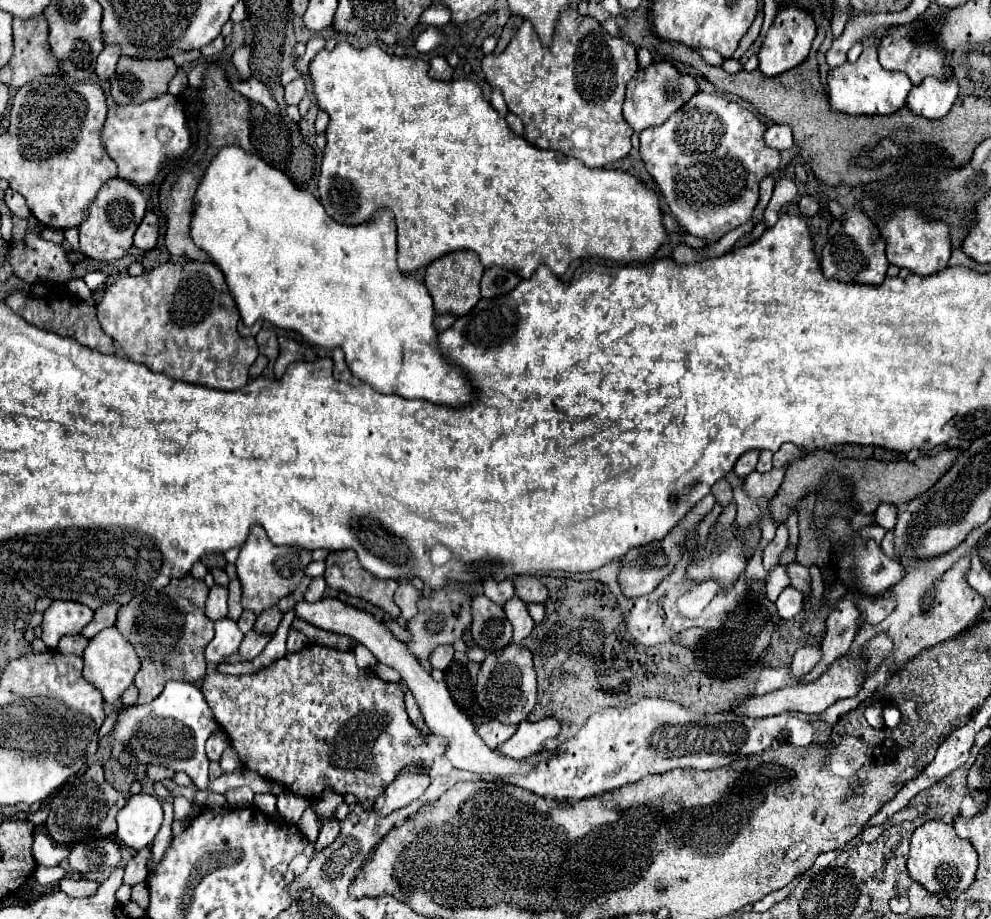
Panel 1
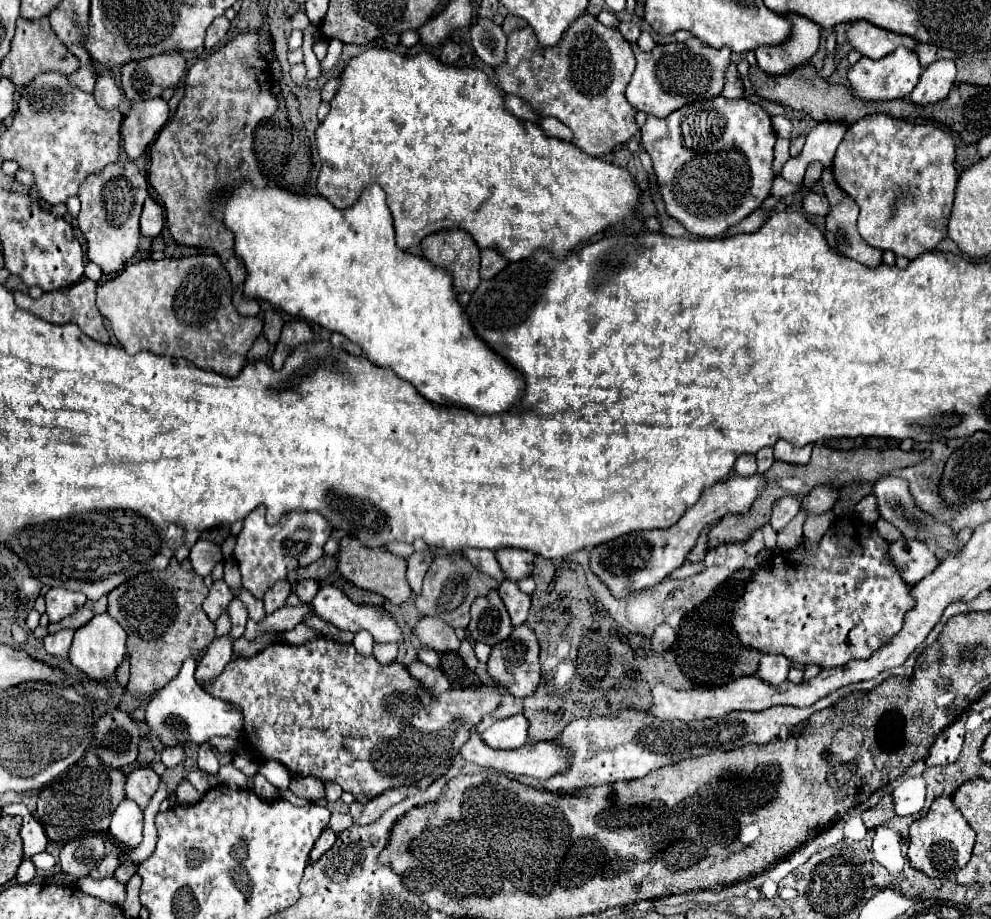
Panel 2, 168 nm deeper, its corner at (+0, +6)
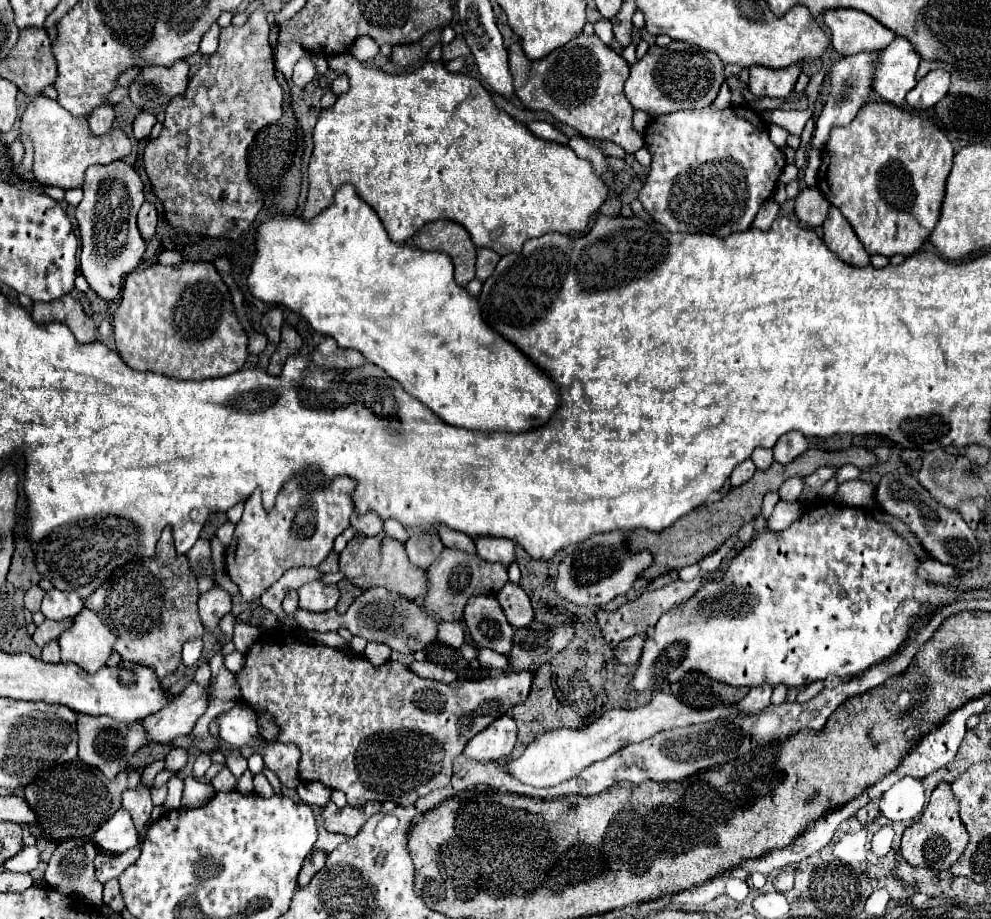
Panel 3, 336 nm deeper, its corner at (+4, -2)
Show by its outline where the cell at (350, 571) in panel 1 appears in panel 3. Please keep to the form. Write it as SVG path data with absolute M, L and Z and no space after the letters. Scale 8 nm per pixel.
M356 534L344 548L344 552L340 554L340 572L360 590L370 590L376 586L386 588L388 592L396 592L404 598L416 600L422 598L426 592L426 572L416 568L406 552L404 546L392 538L388 538L386 534L378 534L374 538Z

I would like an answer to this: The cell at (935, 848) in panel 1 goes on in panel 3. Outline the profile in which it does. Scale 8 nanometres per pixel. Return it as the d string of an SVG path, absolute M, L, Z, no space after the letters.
M942 782L932 792L930 804L926 806L920 820L914 822L910 828L906 828L902 836L902 856L910 866L922 866L930 870L948 870L966 850L968 838L970 836L958 816L958 800L954 798L950 786Z

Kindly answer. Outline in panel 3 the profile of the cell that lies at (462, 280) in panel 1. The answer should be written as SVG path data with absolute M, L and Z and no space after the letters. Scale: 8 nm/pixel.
M450 220L430 222L414 234L412 242L420 250L434 250L448 254L456 266L458 286L466 286L474 278L476 246L460 224Z

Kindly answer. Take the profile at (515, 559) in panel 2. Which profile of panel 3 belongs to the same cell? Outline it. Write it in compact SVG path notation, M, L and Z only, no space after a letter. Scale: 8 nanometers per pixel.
M476 538L474 540L478 556L486 562L500 562L504 566L510 566L516 562L516 544L508 542L506 538Z

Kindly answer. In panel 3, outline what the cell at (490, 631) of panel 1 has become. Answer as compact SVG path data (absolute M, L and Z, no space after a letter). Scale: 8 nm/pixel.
M494 596L472 598L464 610L464 622L478 648L490 648L500 654L510 652L514 630Z

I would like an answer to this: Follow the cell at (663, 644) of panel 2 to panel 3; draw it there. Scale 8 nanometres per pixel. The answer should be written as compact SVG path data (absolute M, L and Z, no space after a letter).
M632 636L632 638L628 638L628 640L624 640L624 642L618 644L616 658L622 664L636 666L638 660L640 660L640 654L642 654L642 646L644 646L644 636Z

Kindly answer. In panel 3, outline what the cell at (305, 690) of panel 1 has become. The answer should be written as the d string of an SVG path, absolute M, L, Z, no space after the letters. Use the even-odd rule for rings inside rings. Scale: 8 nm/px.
M270 630L270 634L264 634L248 650L248 654L246 654L246 666L240 672L236 672L234 678L236 678L236 684L240 688L242 702L246 702L254 712L268 714L270 718L274 718L274 722L278 726L276 740L282 742L282 744L294 744L302 752L300 762L298 762L298 776L300 776L300 780L304 780L304 782L322 782L324 786L328 786L332 790L344 792L350 806L364 806L370 800L376 800L376 802L392 800L392 802L396 802L400 806L412 806L418 798L430 794L432 790L438 790L438 788L448 786L448 782L452 778L452 762L462 754L466 742L470 738L474 738L478 732L482 732L496 718L508 714L508 710L512 710L516 704L524 702L526 696L528 696L528 692L530 692L530 682L532 682L532 674L530 672L508 674L508 676L486 678L486 680L474 680L474 682L472 680L464 680L462 682L462 716L460 716L460 682L442 684L442 682L434 682L434 680L424 680L424 678L416 676L414 672L410 672L400 662L392 662L392 660L386 662L386 664L382 664L382 666L374 666L364 656L358 656L358 654L352 654L352 652L344 652L344 650L338 650L338 648L306 644L298 636L294 636L292 632L280 632L280 630ZM394 696L398 696L402 700L400 708L392 708L390 706L390 700Z

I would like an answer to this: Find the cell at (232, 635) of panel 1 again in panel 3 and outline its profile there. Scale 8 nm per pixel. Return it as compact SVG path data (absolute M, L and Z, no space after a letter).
M192 680L172 702L142 720L150 740L168 744L178 736L186 736L196 720L206 712L208 702L210 686L200 686L196 680Z

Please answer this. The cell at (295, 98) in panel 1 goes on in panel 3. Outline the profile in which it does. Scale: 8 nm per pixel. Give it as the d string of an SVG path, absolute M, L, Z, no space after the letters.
M302 58L302 60L300 60L296 66L294 66L292 82L294 82L296 86L304 88L306 84L310 84L310 82L314 80L314 76L316 76L316 70L314 70L314 66L312 66L310 58Z

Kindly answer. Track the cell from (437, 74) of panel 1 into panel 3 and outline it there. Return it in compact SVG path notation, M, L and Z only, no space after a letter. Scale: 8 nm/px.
M456 38L454 42L442 46L442 62L450 62L450 60L454 60L454 58L458 58L458 56L466 56L468 52L470 52L470 50L468 50L466 42L464 42L462 38Z

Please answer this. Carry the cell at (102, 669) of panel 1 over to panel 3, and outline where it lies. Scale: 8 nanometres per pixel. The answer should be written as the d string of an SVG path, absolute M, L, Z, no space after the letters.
M86 608L74 618L74 624L58 638L58 642L62 662L74 662L88 674L94 674L106 666L116 636L92 610Z

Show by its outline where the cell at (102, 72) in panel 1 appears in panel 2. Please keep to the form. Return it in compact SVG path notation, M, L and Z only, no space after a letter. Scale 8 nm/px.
M110 72L100 74L100 78L96 80L94 96L96 96L96 102L100 108L104 108L104 110L118 108L118 104L122 100L122 90L116 86L114 76Z

